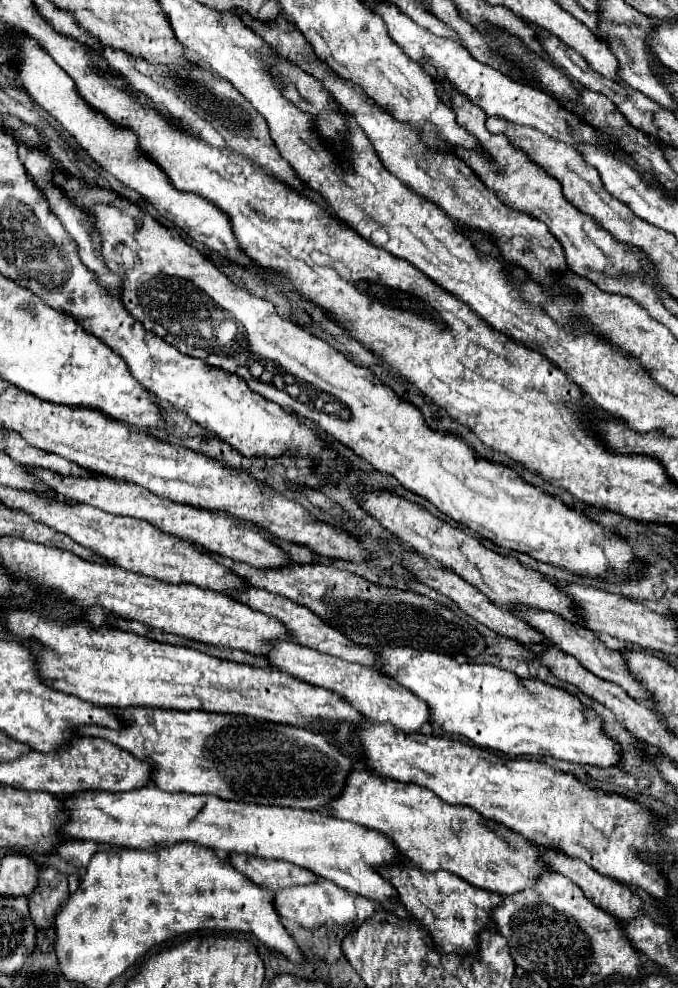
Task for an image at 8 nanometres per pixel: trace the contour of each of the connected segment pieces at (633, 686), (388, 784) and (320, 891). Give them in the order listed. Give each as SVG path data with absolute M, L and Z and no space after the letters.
M518 609L516 611L524 621L528 621L534 629L538 629L552 645L558 645L558 649L562 649L564 653L576 657L590 673L594 673L600 679L606 679L610 683L620 685L622 689L626 689L626 693L630 693L630 697L634 699L642 699L646 701L646 689L642 689L642 685L638 685L638 681L634 681L634 677L630 677L630 673L626 673L626 661L622 661L622 655L618 651L608 649L594 631L584 629L580 625L574 625L570 621L564 621L560 615L556 613L546 613L546 611L538 611L538 609Z
M354 769L350 773L344 793L330 803L330 815L384 833L394 841L394 845L400 849L400 853L410 865L422 867L424 871L440 871L440 869L450 871L462 877L464 881L468 881L470 885L498 895L514 895L522 889L530 889L532 885L536 885L538 877L544 871L548 871L546 863L542 861L542 849L532 841L524 839L522 835L506 829L496 821L488 821L470 807L444 803L442 799L438 799L438 795L430 793L428 789L420 789L418 785L410 785L410 783L400 783L390 777L376 775L372 771Z
M318 879L312 885L302 885L302 887L288 887L288 889L278 889L276 893L276 909L282 919L296 921L306 929L316 929L322 927L324 923L336 923L336 925L352 925L356 923L356 907L354 907L354 897L334 885L332 881Z

